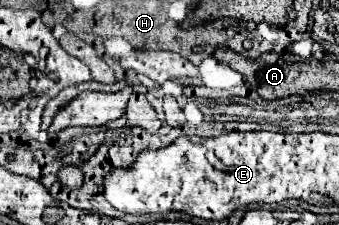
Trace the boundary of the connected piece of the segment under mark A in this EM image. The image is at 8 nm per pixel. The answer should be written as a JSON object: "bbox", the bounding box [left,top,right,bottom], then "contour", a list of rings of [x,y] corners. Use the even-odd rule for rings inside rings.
{"bbox":[214,47,322,97],"contour":[[[218,47],[214,53],[214,59],[220,63],[230,65],[234,71],[244,75],[244,81],[262,97],[290,97],[290,95],[302,95],[310,91],[322,91],[322,61],[314,61],[312,57],[298,57],[292,53],[264,53],[258,59],[246,59],[226,47]]]}

